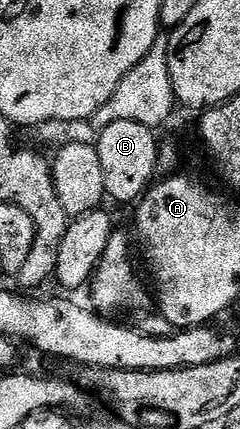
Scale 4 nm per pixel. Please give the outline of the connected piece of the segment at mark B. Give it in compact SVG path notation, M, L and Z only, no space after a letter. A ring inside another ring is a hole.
M119 121L110 123L110 127L99 130L98 139L94 144L98 151L98 163L102 163L102 179L104 191L122 204L131 206L139 202L153 184L152 172L157 172L160 160L160 145L156 141L157 134L147 129L142 123ZM132 201L132 202L131 202Z

